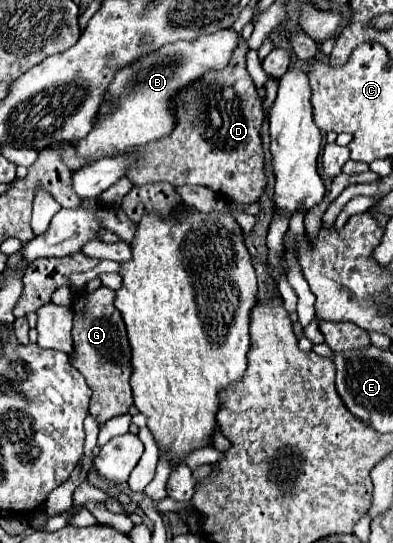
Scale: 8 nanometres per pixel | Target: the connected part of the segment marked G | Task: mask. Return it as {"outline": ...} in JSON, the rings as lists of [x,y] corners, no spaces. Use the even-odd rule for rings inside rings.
{"outline":[[[100,287],[94,293],[80,293],[74,301],[74,367],[84,375],[92,389],[90,413],[98,423],[106,423],[116,415],[128,413],[132,405],[130,391],[130,343],[120,311],[114,307],[116,293],[108,287]]]}

